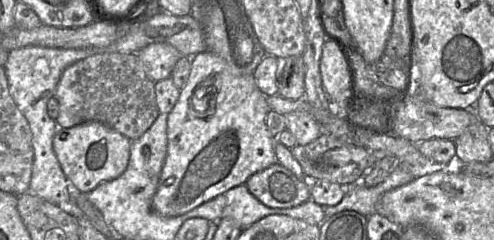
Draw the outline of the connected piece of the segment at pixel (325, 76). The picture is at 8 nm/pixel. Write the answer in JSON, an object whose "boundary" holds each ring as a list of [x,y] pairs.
{"boundary":[[[326,38],[320,59],[320,74],[326,95],[337,112],[344,113],[342,107],[347,99],[349,72],[339,46]]]}

